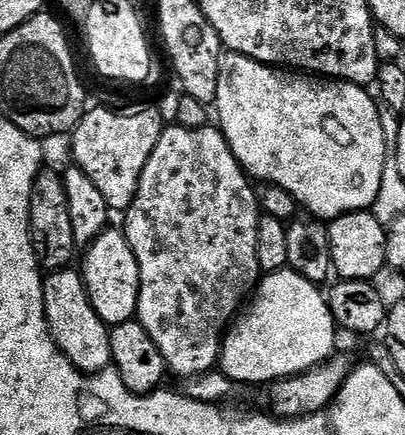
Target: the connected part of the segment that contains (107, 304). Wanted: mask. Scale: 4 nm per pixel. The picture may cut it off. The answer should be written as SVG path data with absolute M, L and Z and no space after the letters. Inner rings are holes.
M107 229L99 239L91 243L85 252L86 264L80 274L86 280L86 292L92 301L92 309L108 325L129 323L138 313L140 269L125 234L121 230Z

